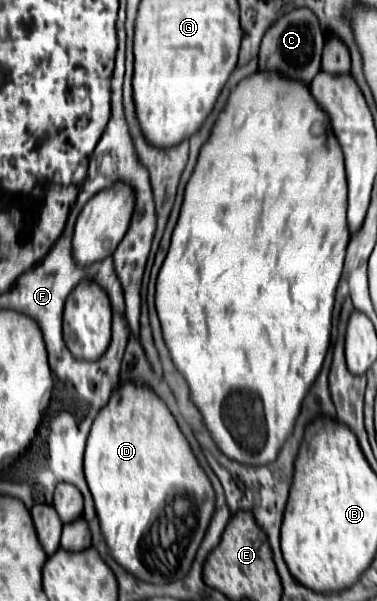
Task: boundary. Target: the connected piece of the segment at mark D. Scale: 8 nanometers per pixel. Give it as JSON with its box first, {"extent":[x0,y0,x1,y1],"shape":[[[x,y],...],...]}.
{"extent":[84,381,216,585],"shape":[[[126,381],[114,389],[92,423],[84,455],[84,473],[112,557],[146,583],[160,585],[186,577],[214,515],[216,493],[168,405],[148,385],[136,387],[132,381]]]}

